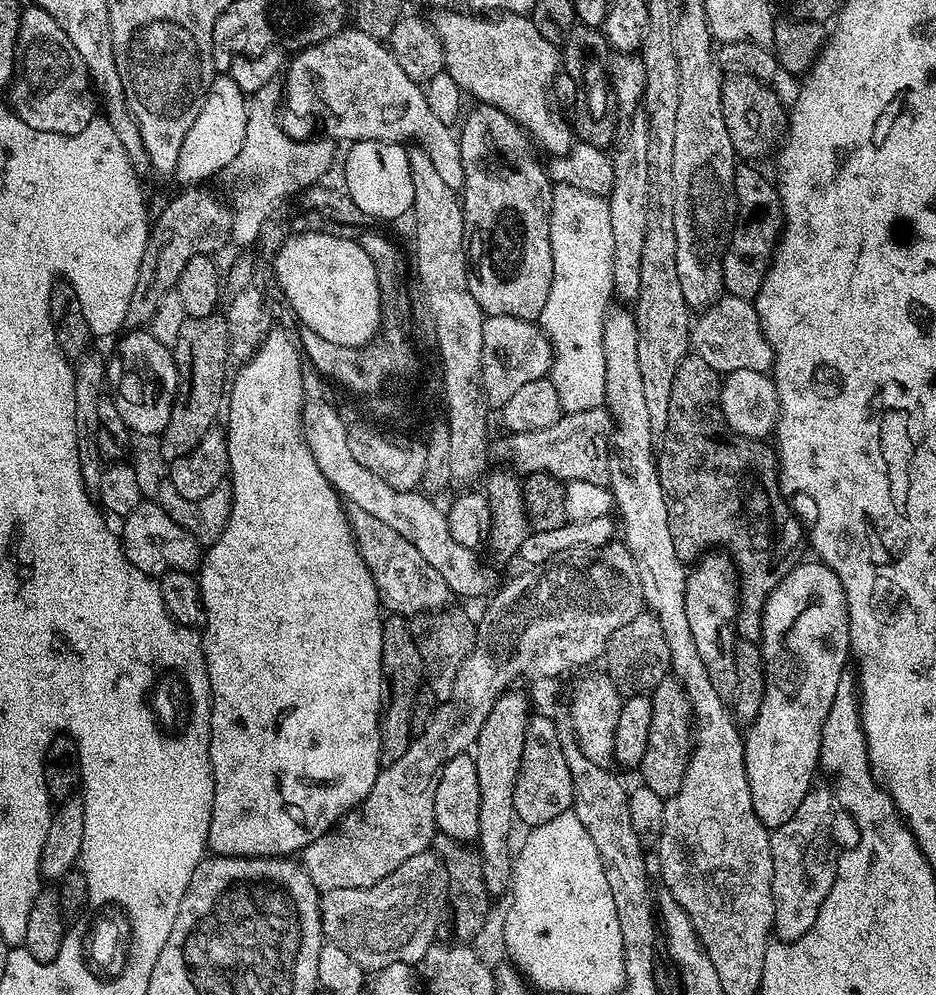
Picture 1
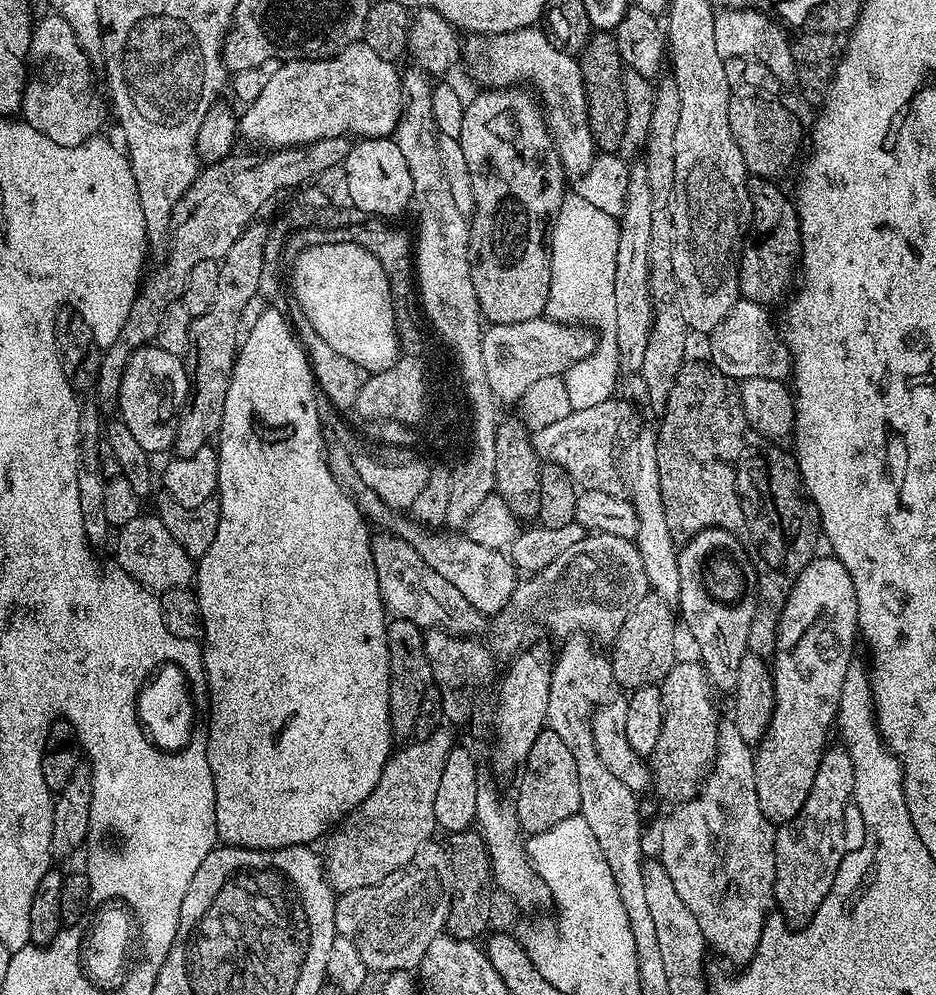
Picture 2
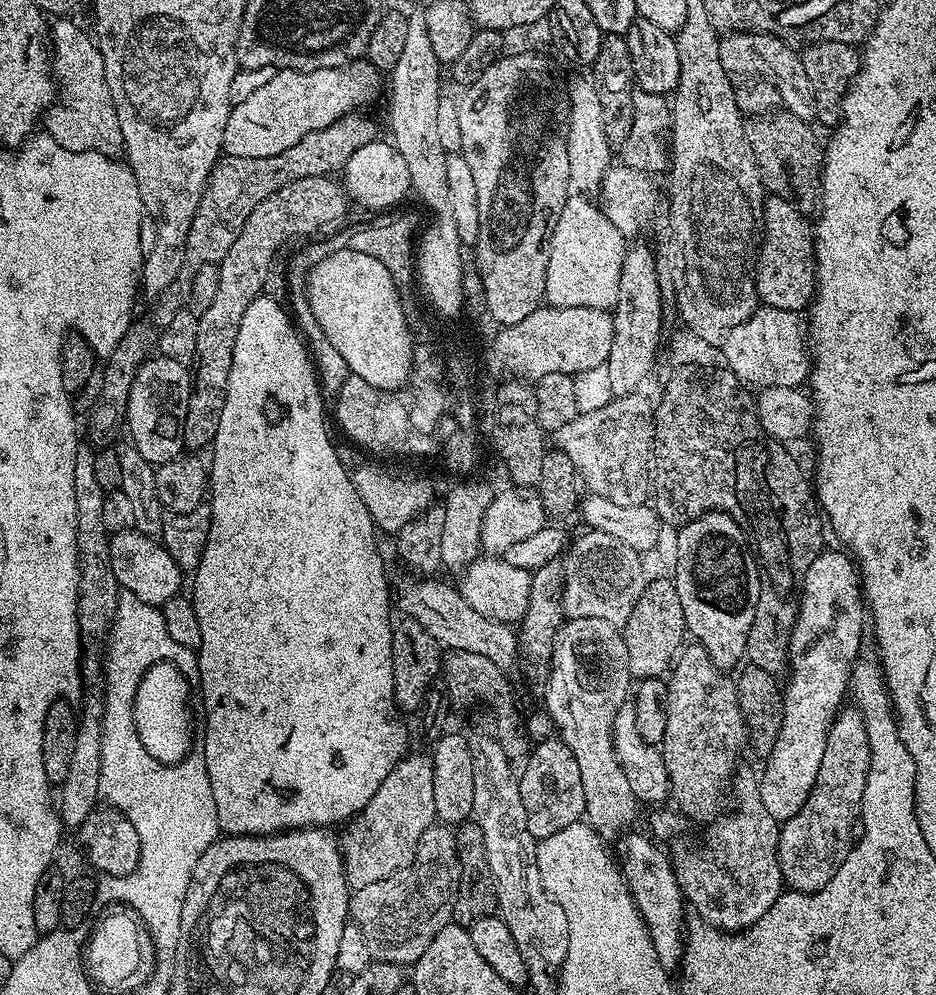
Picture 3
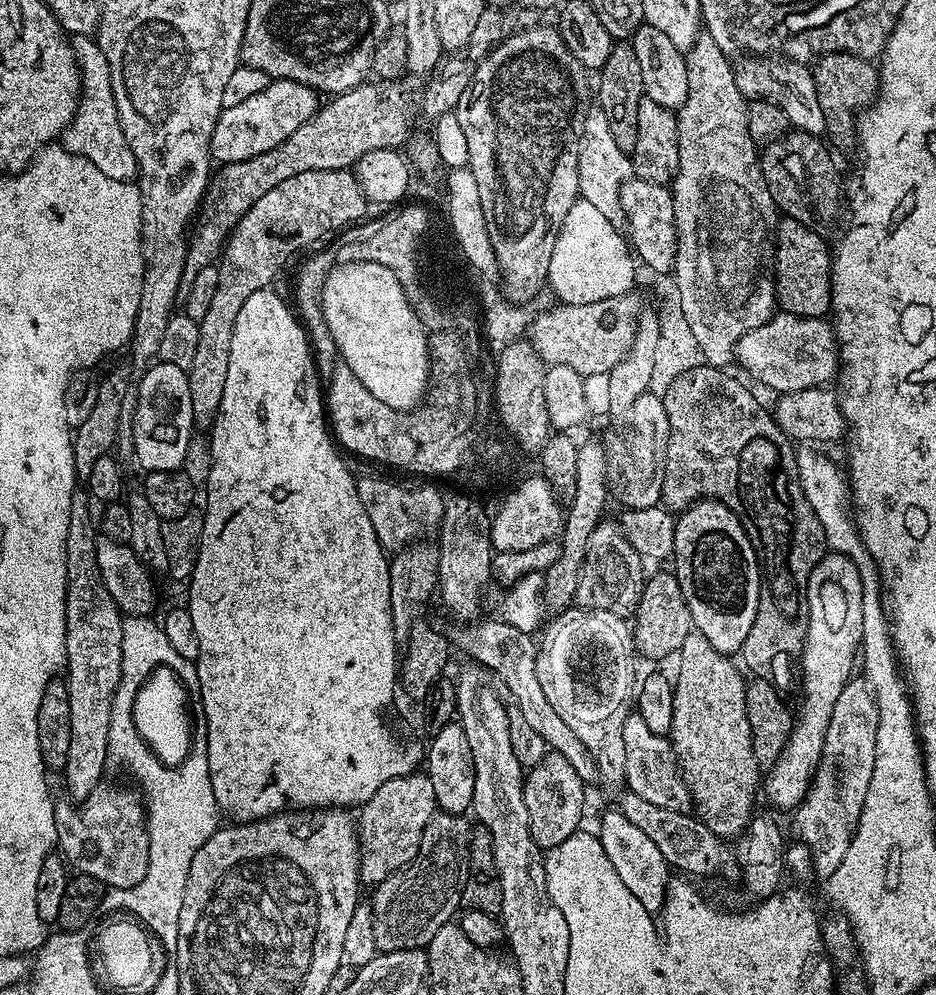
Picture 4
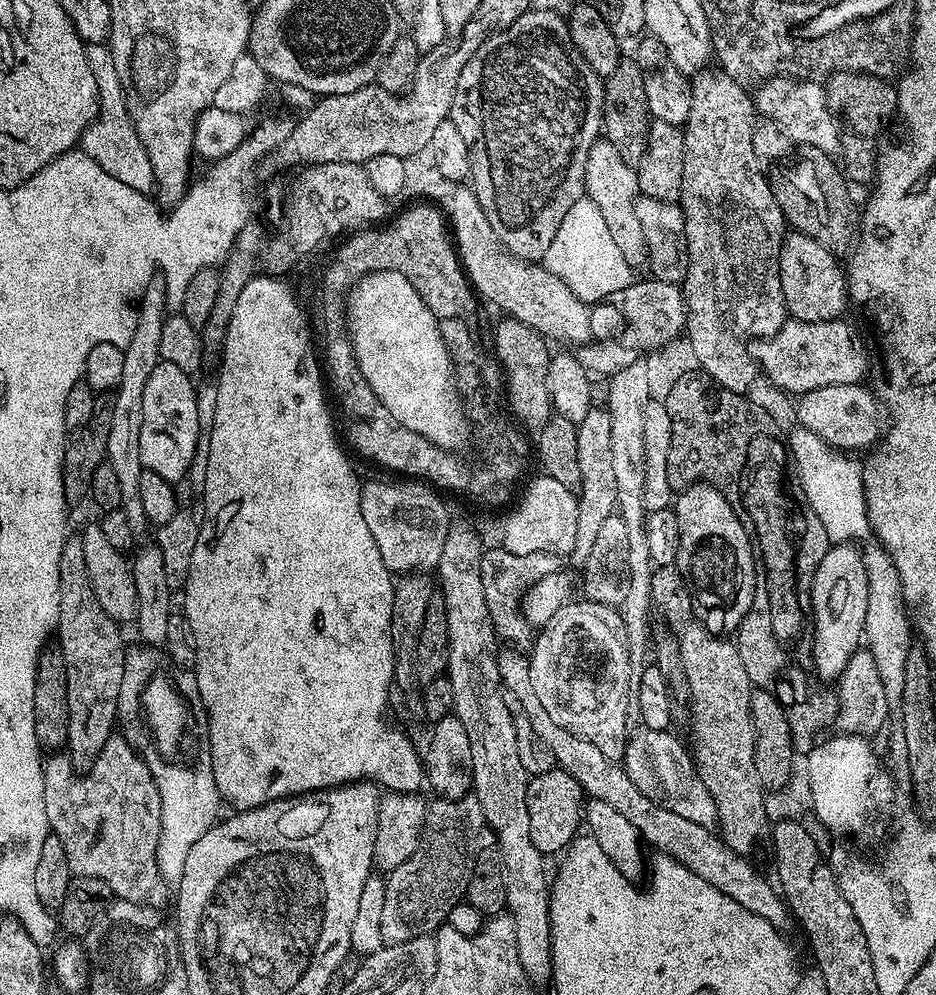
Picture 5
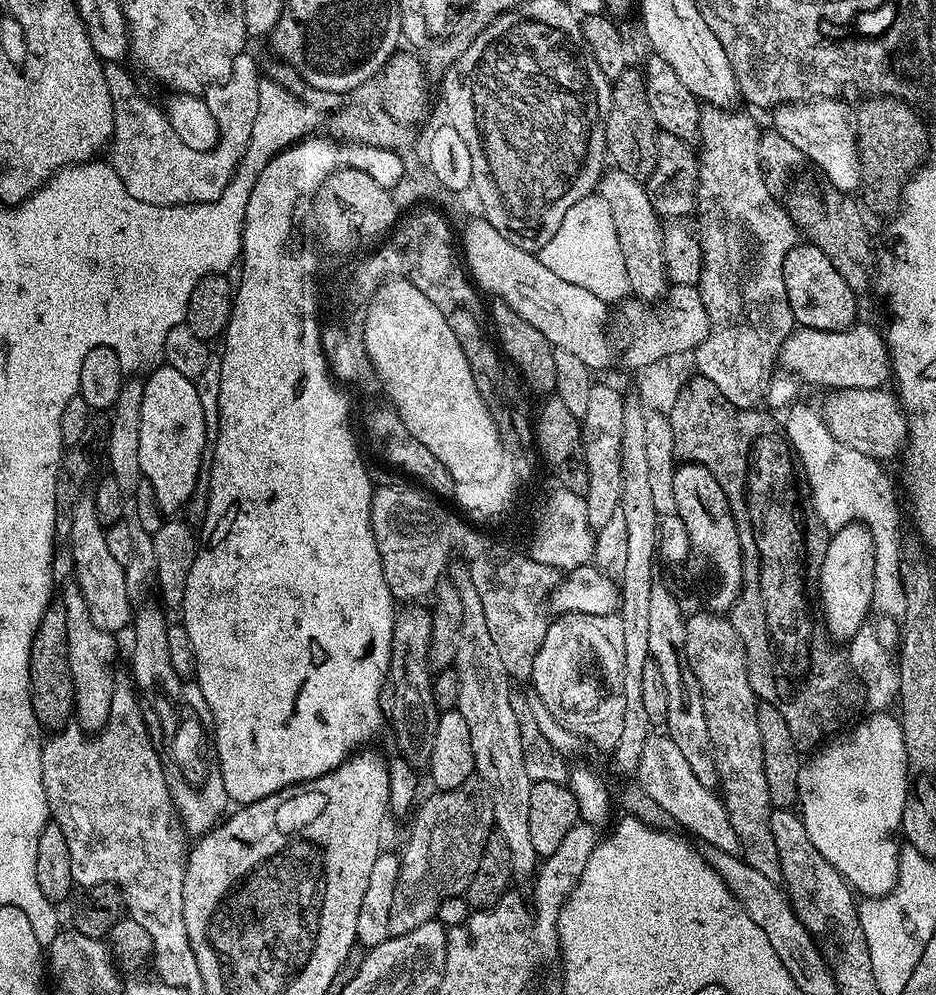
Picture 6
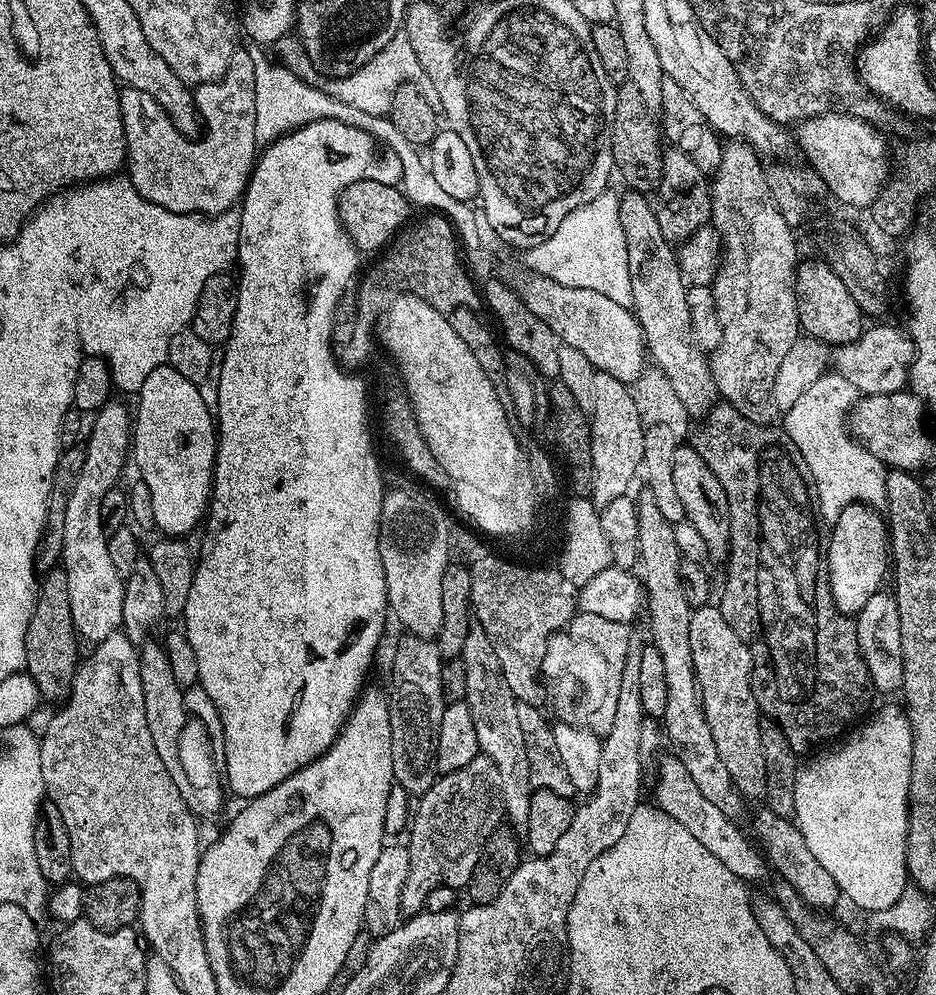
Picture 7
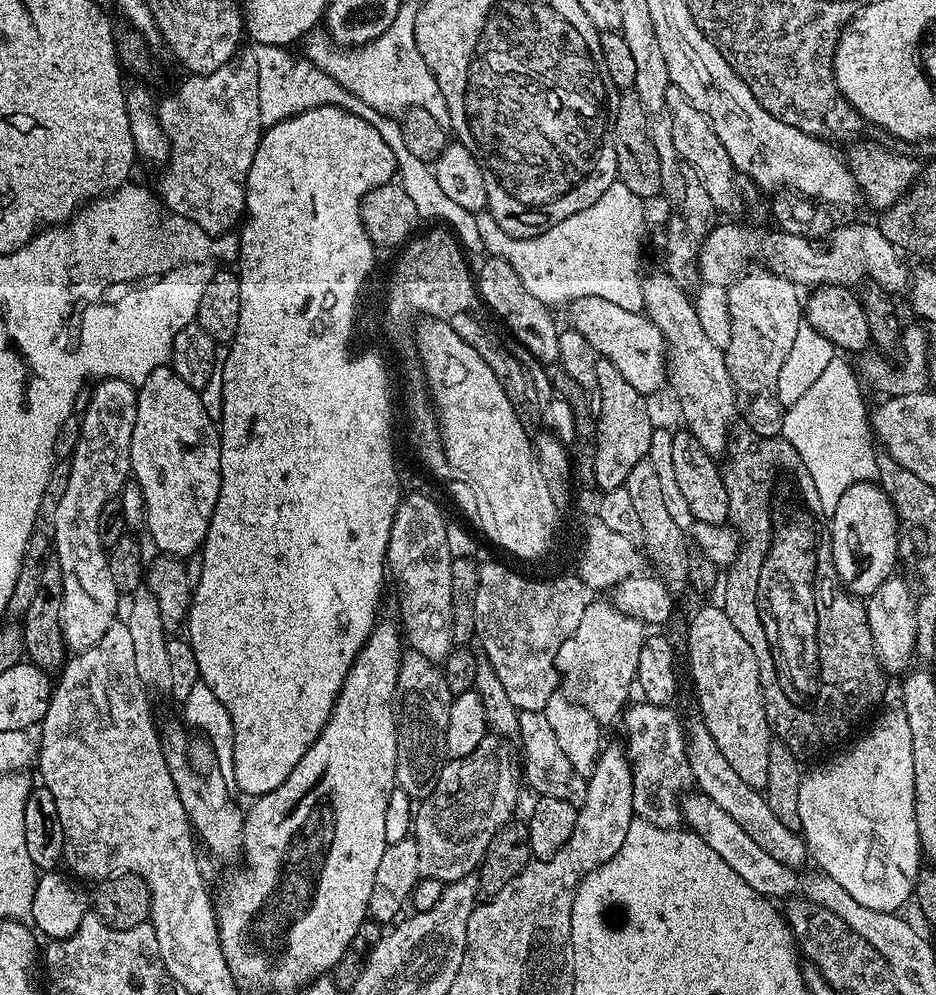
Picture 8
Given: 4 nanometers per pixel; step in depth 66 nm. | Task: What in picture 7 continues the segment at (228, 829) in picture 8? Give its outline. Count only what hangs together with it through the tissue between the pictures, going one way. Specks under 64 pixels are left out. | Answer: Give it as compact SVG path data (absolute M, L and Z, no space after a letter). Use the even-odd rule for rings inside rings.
M148 640L139 647L139 678L142 679L142 692L146 703L146 722L150 731L150 738L157 747L158 758L169 771L174 786L182 794L183 800L197 819L212 818L218 815L224 804L219 787L196 788L192 786L178 755L178 740L186 722L190 718L187 711L187 697L185 691L180 688L171 673L169 659L166 658L163 645L154 640Z

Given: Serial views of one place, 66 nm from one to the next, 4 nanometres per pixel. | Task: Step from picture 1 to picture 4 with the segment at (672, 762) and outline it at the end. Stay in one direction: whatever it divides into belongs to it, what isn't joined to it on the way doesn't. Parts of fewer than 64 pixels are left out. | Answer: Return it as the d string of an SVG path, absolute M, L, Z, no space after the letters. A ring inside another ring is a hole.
M695 630L683 642L678 659L680 669L674 675L674 722L670 733L676 765L692 795L695 815L714 835L732 842L747 833L754 815L756 792L758 796L762 784L762 770L754 762L750 718L746 718L746 676L732 656L714 650Z

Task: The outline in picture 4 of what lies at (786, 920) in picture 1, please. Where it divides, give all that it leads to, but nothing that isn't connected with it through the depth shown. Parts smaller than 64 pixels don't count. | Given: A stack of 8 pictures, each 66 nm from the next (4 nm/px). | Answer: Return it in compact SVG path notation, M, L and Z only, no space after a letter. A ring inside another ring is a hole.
M853 678L842 690L842 694L838 694L838 702L834 702L834 714L830 714L830 726L826 726L826 742L822 746L822 754L820 755L820 765L816 768L816 772L812 775L812 784L808 788L808 792L804 796L804 801L794 809L796 816L796 828L800 831L798 836L799 843L804 844L810 850L812 855L812 872L815 875L835 877L838 866L842 866L842 858L846 858L846 850L852 841L852 834L856 830L856 825L860 823L860 811L864 809L864 799L866 798L866 790L870 786L870 774L874 774L874 746L876 745L876 735L878 734L878 706L876 700L872 696L872 692L868 689L868 685L863 679Z

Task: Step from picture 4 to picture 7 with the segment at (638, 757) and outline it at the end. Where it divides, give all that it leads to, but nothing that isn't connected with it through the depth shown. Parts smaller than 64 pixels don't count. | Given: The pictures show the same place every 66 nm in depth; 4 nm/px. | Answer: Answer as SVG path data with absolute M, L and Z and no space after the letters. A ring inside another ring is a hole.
M668 754L660 766L660 773L656 776L655 803L667 816L674 818L674 822L686 826L686 830L690 830L690 834L694 834L694 838L698 838L698 842L702 842L702 846L706 846L706 850L714 854L714 858L722 861L729 870L734 870L738 879L753 882L752 880L760 880L764 875L765 877L769 875L769 865L754 847L753 841L749 839L746 832L744 837L744 832L740 829L741 825L735 820L726 818L722 810L717 810L698 791L698 785L691 780L690 774L686 774L686 766L682 766L682 762L674 754Z

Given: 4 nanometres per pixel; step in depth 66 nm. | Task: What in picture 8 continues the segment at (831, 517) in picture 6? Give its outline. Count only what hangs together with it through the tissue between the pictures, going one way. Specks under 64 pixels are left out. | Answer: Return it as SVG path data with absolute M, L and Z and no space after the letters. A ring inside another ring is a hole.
M836 355L810 390L787 408L782 429L784 439L798 450L798 458L802 458L806 470L810 470L814 490L818 490L818 502L822 502L822 510L827 514L836 509L838 498L842 498L850 486L877 479L878 448L870 427L870 408L864 405L857 369L843 359L847 360L843 355Z

